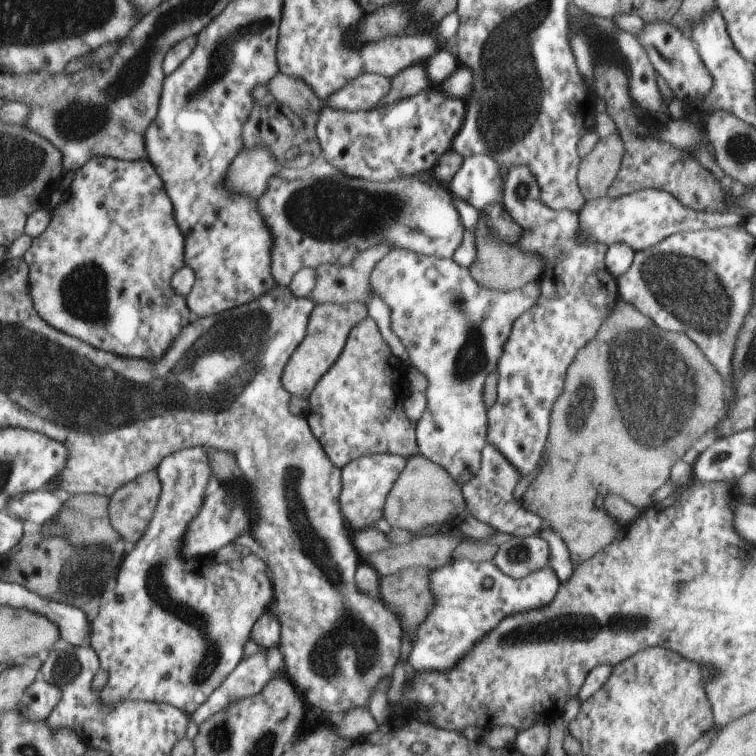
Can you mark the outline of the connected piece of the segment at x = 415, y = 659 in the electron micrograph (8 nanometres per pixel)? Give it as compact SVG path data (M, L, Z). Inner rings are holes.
M452 560L445 566L434 568L431 572L433 608L413 632L407 664L414 671L442 673L452 669L466 650L473 649L472 644L490 634L505 617L548 605L556 597L560 584L549 566L522 579L504 575L492 561ZM486 578L492 580L490 588L484 586Z

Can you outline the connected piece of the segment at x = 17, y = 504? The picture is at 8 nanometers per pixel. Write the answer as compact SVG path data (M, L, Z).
M45 488L11 499L8 511L23 521L46 526L65 510L65 504L56 492Z

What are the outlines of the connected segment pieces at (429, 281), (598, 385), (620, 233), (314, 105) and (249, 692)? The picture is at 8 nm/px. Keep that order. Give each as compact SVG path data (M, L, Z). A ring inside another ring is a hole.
M392 248L384 256L384 259L378 263L374 272L371 274L371 288L391 310L391 330L399 336L403 342L403 346L407 348L410 368L418 370L427 379L425 393L428 402L422 417L417 422L419 454L427 460L442 466L450 474L450 477L462 488L479 474L479 470L482 468L482 453L488 444L488 410L483 400L485 380L488 374L497 370L496 366L499 363L499 359L503 357L503 350L506 348L506 343L510 340L511 330L514 328L515 322L524 313L527 313L529 309L532 309L539 300L541 286L538 284L538 281L533 281L516 291L500 292L499 290L490 290L476 283L476 280L472 279L469 270L456 264L453 259L440 259L431 255L422 255L415 251Z
M618 295L612 311L600 325L596 336L588 341L583 348L580 348L579 353L575 355L575 361L572 362L570 369L567 371L564 393L560 394L559 399L555 402L551 419L551 436L545 452L545 460L542 462L544 468L529 486L522 502L525 510L540 516L542 521L562 538L574 566L593 558L622 534L623 527L607 512L605 506L602 508L594 507L593 502L597 496L592 496L592 494L598 492L605 498L608 495L622 496L626 501L638 507L642 514L647 517L650 516L657 506L656 494L660 494L660 490L664 490L664 486L668 486L668 480L672 479L672 468L676 465L676 462L681 462L684 454L688 454L688 450L692 450L692 447L696 446L696 442L700 442L700 438L708 438L709 431L721 426L720 418L724 408L726 408L726 384L723 382L722 376L712 367L706 356L705 358L696 358L696 354L692 354L692 362L688 362L688 358L682 358L682 354L656 330L661 329L652 318L648 318L647 315L640 312L634 303L628 302L621 295Z
M643 189L616 199L605 197L596 201L590 200L579 211L581 239L584 242L594 241L608 247L615 243L623 243L635 252L654 248L667 237L677 233L726 227L734 225L736 221L737 216L734 212L714 215L694 211L674 195L657 189Z
M276 74L268 84L269 94L283 106L288 106L296 115L320 112L326 103L299 77Z
M264 649L244 657L240 666L223 685L190 717L200 725L237 699L259 694L274 676L275 674L270 671L267 652Z

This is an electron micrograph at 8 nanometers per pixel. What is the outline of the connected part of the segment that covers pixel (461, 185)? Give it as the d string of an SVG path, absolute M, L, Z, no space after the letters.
M491 155L465 159L465 166L447 185L454 197L462 198L479 212L502 204L503 176L497 161Z

